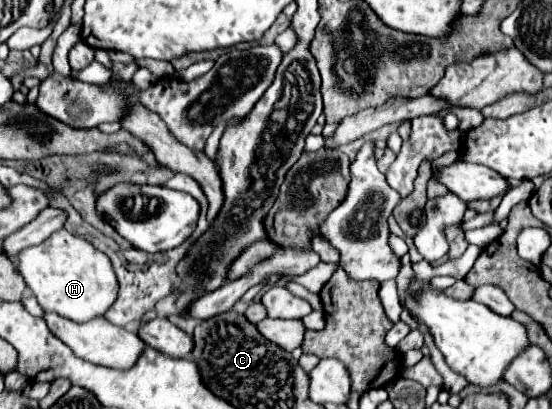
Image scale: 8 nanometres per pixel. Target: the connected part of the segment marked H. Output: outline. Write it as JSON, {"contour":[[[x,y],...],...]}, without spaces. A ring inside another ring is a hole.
{"contour":[[[66,229],[56,231],[36,247],[26,247],[26,251],[20,251],[16,259],[16,271],[24,277],[40,307],[70,321],[86,323],[92,317],[104,315],[118,295],[118,279],[110,259],[94,249],[86,239],[76,237]]]}

